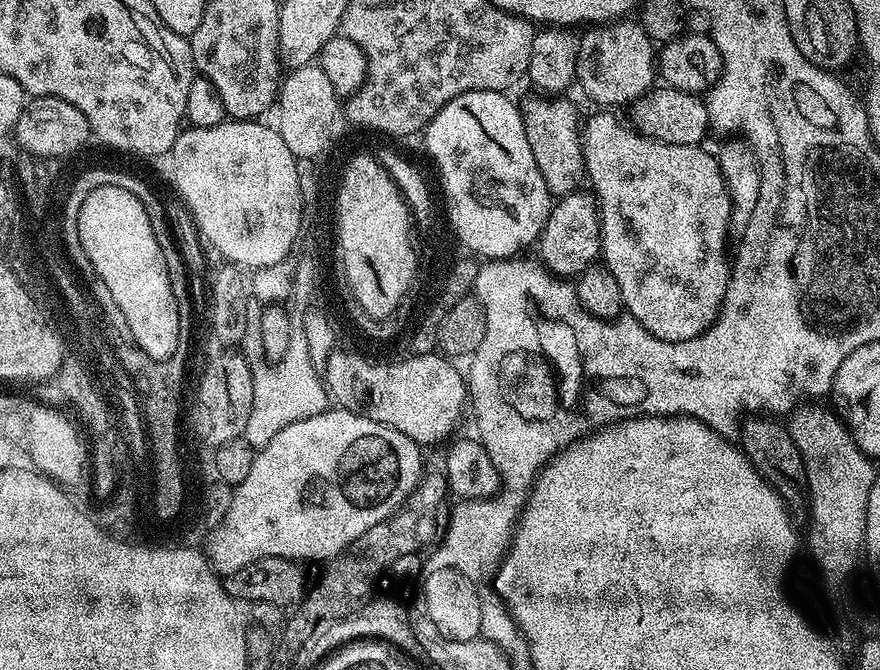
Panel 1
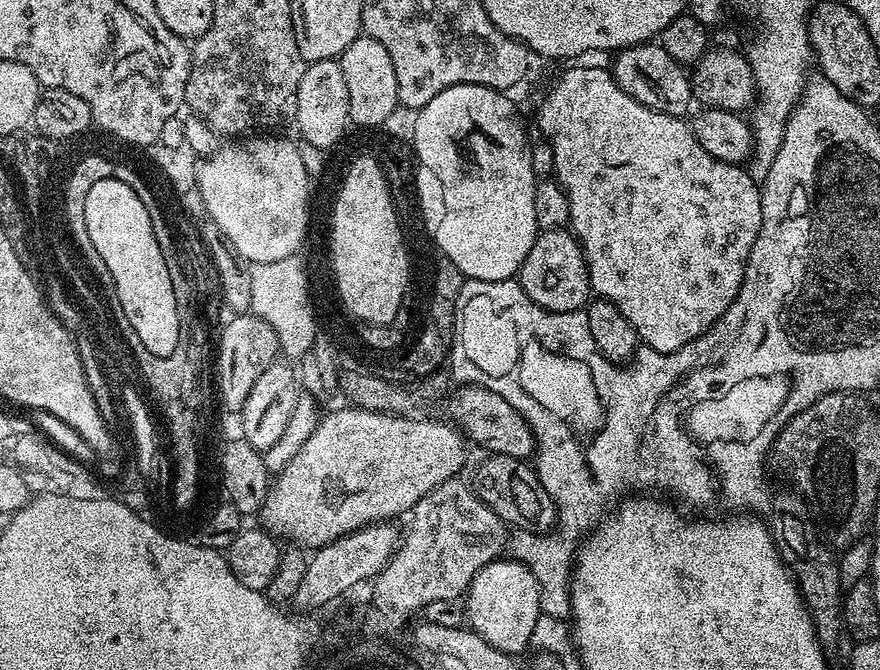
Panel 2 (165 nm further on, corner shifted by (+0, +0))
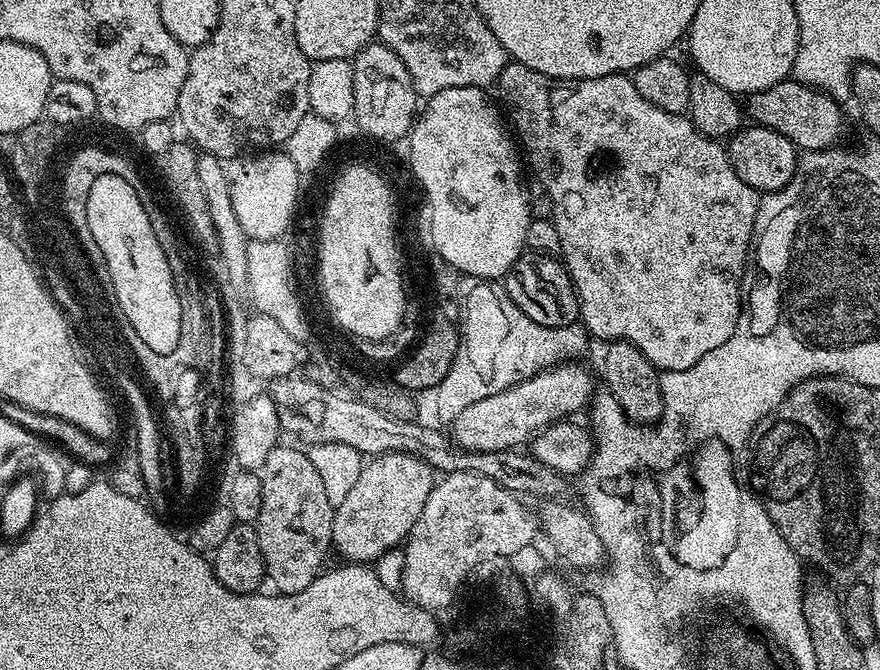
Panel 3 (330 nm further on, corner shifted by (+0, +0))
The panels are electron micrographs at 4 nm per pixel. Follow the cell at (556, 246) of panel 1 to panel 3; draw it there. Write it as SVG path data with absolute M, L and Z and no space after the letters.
M531 250L525 251L516 259L516 264L503 281L502 287L508 292L508 297L518 306L518 310L522 310L522 314L526 314L526 318L534 318L534 322L538 322L542 326L565 328L568 324L577 323L580 303L576 297L568 269L556 256L546 256L543 252Z

